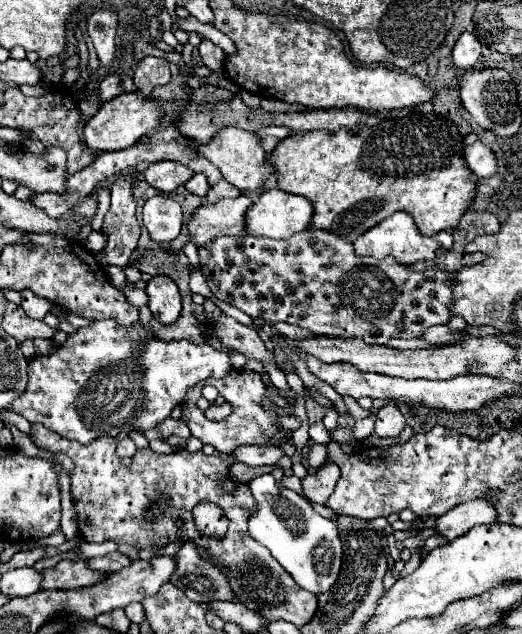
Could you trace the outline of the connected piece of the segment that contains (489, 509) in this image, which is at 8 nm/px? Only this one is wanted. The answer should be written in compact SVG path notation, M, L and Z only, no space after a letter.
M469 500L439 516L435 526L437 534L445 536L447 540L453 540L467 534L477 524L491 524L491 522L497 522L495 504L491 504L489 500Z

